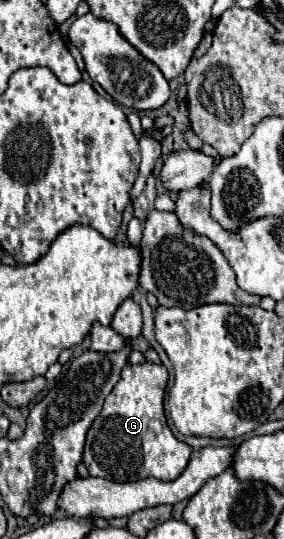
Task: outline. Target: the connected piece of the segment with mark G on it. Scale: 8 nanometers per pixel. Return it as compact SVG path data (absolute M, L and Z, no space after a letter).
M142 363L126 365L122 379L104 401L104 409L94 419L86 435L86 447L82 463L88 467L90 477L104 477L110 481L136 481L156 477L162 481L174 481L190 461L192 447L178 441L164 417L164 391L168 383L168 371L164 365Z

